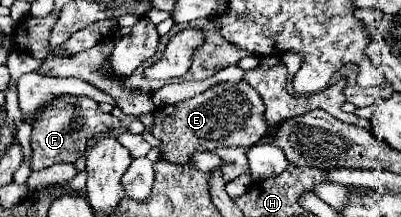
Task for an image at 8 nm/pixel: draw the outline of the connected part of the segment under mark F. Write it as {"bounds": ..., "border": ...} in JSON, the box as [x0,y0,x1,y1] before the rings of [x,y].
{"bounds":[30,96,120,170],"border":[[[58,96],[54,98],[54,102],[50,106],[44,108],[44,112],[38,116],[38,120],[32,124],[32,162],[30,168],[32,170],[42,170],[48,168],[52,164],[58,162],[76,162],[86,146],[90,138],[98,138],[110,130],[120,128],[120,120],[112,114],[104,114],[98,108],[98,102],[94,102],[88,96]]]}

